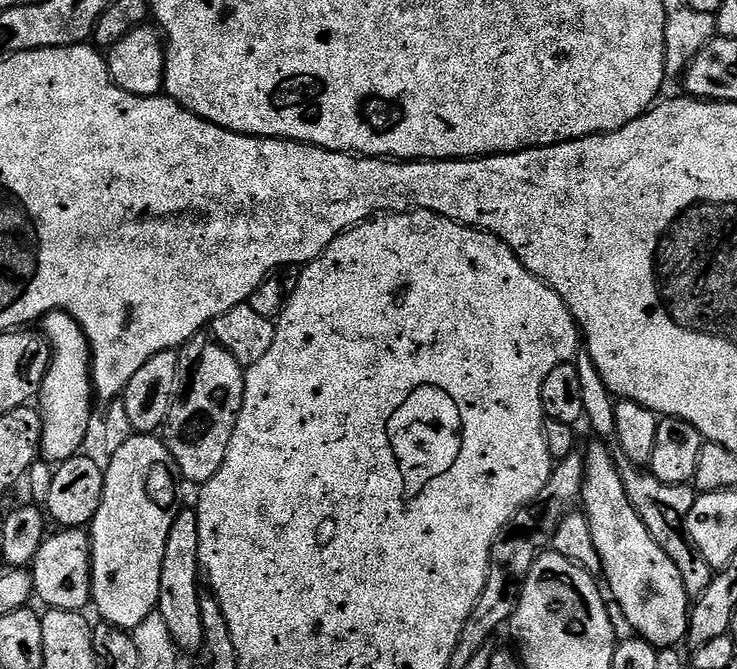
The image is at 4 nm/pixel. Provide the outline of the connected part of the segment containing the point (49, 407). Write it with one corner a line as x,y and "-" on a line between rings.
50,312
42,321
42,335
52,348
52,361
40,387
38,411
42,422
40,451
52,466
81,451
92,424
92,351
79,322
65,312

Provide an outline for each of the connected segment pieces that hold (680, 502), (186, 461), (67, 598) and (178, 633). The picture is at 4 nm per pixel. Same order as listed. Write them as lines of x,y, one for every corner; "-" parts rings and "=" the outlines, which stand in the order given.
622,455
616,456
616,469
622,478
622,486
626,486
626,494
638,518
642,518
646,530
650,530
650,538
654,538
654,542
658,542
658,546
666,550
670,562
678,566
678,574
682,574
682,586
686,586
689,597
699,598
706,586
710,586
714,570
710,562
706,562
706,558
702,558
700,551
692,545
692,540
688,536
688,515
690,506
694,506
696,501
697,489
687,484
663,484
651,471
=
201,334
189,340
179,353
180,374
182,377
182,395
177,399
168,422
162,429
162,439
168,445
170,454
176,463
176,471
195,486
203,486
218,474
222,462
226,462
226,450
230,446
230,438
234,438
234,430
238,422
238,414
244,401
244,374
239,362
230,354
230,350
217,342
211,334
=
66,528
57,533
45,539
31,562
35,595
48,608
78,612
87,609
92,599
92,538
84,528
=
180,510
174,518
174,526
170,526
170,538
166,538
166,554
162,554
162,582
158,586
156,607
181,653
196,651
199,653
204,646
201,591
202,569
198,542
198,518
195,511

